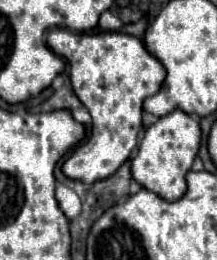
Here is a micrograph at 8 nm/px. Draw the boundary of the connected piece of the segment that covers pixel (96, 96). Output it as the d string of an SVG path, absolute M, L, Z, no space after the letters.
M54 28L48 32L46 42L58 56L68 60L74 94L92 116L92 136L62 164L62 172L68 178L86 184L104 180L112 176L138 146L138 132L142 128L142 102L160 90L166 70L160 60L148 54L138 38L122 32L86 34Z

